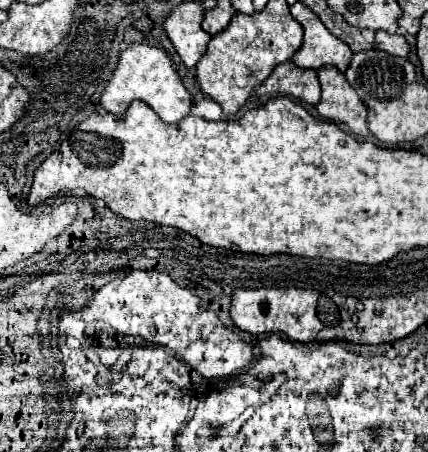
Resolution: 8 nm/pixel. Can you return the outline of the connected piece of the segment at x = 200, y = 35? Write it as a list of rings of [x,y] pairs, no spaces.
[[[184,2],[180,6],[174,6],[170,16],[164,22],[166,34],[172,40],[176,52],[180,54],[184,66],[192,70],[196,62],[204,56],[206,46],[212,36],[202,30],[202,8],[194,2]]]

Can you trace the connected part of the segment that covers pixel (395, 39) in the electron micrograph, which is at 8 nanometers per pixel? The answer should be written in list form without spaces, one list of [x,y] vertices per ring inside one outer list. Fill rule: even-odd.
[[[376,32],[376,48],[392,54],[392,56],[408,56],[410,46],[404,36],[400,34],[388,34],[388,32]]]

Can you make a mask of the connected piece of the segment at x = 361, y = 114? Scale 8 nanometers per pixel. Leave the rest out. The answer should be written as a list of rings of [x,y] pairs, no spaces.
[[[324,66],[318,70],[318,78],[322,84],[322,98],[316,104],[318,114],[336,124],[346,124],[354,134],[366,138],[370,134],[366,126],[366,106],[360,96],[356,96],[356,90],[350,88],[346,76],[332,66]]]

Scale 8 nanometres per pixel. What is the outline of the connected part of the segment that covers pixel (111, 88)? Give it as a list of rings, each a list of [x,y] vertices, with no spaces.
[[[132,44],[120,54],[118,66],[100,98],[100,106],[110,114],[126,116],[126,110],[134,100],[146,102],[164,122],[180,122],[186,114],[190,114],[190,108],[194,104],[192,94],[184,88],[164,50],[146,44]]]

